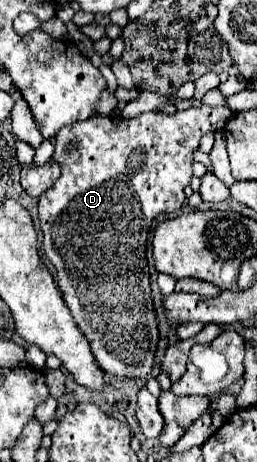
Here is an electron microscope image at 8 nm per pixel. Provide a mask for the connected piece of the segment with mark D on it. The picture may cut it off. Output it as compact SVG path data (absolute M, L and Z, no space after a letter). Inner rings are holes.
M203 105L201 109L191 107L175 115L141 113L129 121L125 117L93 117L67 125L55 135L53 159L61 167L61 177L39 199L43 251L57 269L57 285L63 301L91 343L93 355L105 373L119 379L141 379L149 377L155 367L159 327L151 299L147 235L157 215L175 213L183 207L183 189L191 181L193 151L199 147L199 139L209 129L223 127L231 115L227 107ZM71 141L79 147L69 151L67 143Z

